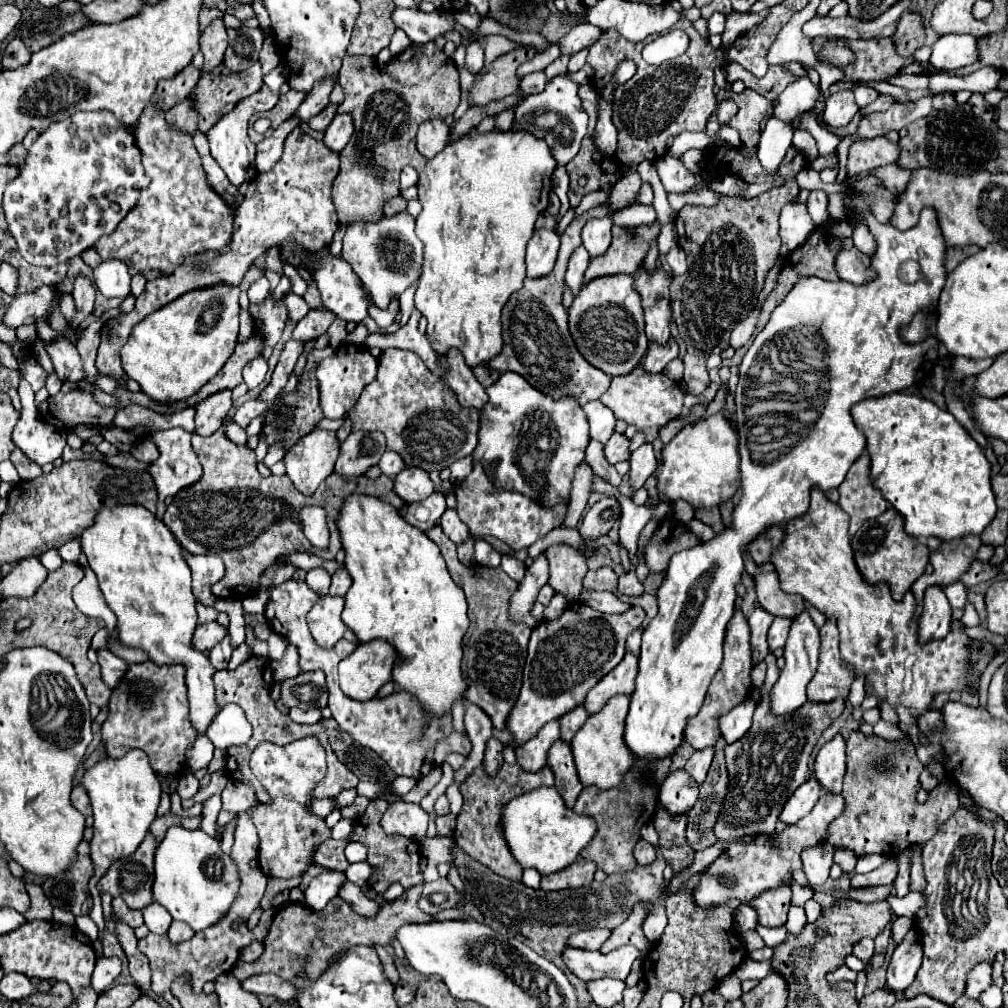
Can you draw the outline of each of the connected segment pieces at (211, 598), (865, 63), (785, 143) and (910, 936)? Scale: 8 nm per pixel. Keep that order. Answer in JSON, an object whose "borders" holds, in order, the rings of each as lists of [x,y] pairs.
{"borders":[[[[183,551],[183,557],[187,559],[191,573],[193,573],[191,589],[193,589],[195,599],[203,603],[205,607],[211,607],[215,603],[215,595],[211,587],[219,579],[223,579],[225,563],[217,555],[189,555],[187,551]]],[[[889,39],[847,41],[857,55],[857,61],[845,67],[845,81],[885,81],[889,75],[901,73],[937,73],[929,63],[917,63],[913,57],[897,57]]],[[[775,117],[767,121],[767,127],[757,145],[757,159],[767,175],[777,173],[785,153],[791,147],[791,137],[793,137],[793,127],[789,123],[783,123]]],[[[913,929],[907,933],[903,943],[893,951],[885,989],[891,993],[903,993],[915,979],[917,969],[921,967],[921,945],[917,945],[917,933]]]]}

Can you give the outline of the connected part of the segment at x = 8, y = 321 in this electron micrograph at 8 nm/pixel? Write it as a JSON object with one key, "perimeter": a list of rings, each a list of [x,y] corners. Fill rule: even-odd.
{"perimeter":[[[55,287],[53,289],[37,289],[27,295],[17,295],[3,315],[3,325],[17,329],[21,325],[35,323],[35,319],[45,317],[47,309],[59,305],[55,301]]]}

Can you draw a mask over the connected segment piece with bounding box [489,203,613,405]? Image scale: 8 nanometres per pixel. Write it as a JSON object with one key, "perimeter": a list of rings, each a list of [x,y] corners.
{"perimeter":[[[597,205],[583,215],[575,217],[565,233],[561,235],[561,249],[557,263],[553,271],[539,279],[525,279],[525,287],[511,295],[503,309],[503,353],[499,353],[489,367],[497,369],[501,373],[515,371],[519,373],[531,387],[541,391],[543,395],[549,395],[553,399],[559,397],[573,397],[579,405],[585,405],[589,401],[599,399],[611,383],[611,377],[601,373],[599,369],[593,369],[573,345],[573,339],[569,337],[567,329],[567,311],[561,303],[561,291],[565,285],[565,269],[567,269],[567,257],[569,253],[581,245],[581,229],[589,219],[601,219],[611,217],[609,205]]]}

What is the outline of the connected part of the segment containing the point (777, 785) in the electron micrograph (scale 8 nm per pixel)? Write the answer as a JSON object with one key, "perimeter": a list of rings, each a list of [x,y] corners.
{"perimeter":[[[769,653],[767,677],[761,687],[761,701],[753,715],[753,725],[745,737],[725,747],[725,763],[729,773],[729,793],[723,799],[723,811],[713,827],[717,839],[739,839],[753,833],[775,833],[777,817],[785,805],[785,799],[793,795],[797,787],[809,781],[811,771],[807,767],[809,755],[821,737],[821,733],[843,713],[845,699],[835,699],[829,703],[805,703],[795,713],[773,715],[769,691],[779,679],[779,669],[775,665],[773,653]]]}

